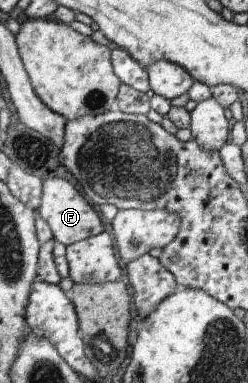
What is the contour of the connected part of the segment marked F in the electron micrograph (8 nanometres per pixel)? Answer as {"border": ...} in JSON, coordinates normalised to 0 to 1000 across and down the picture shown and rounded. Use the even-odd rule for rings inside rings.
{"border":[[[242,462],[181,467],[169,493],[165,522],[145,559],[169,564],[198,582],[214,624],[226,632],[278,642],[286,634],[319,632],[419,606],[419,582],[411,582],[403,561],[339,525],[339,514],[266,467],[242,467]]]}

